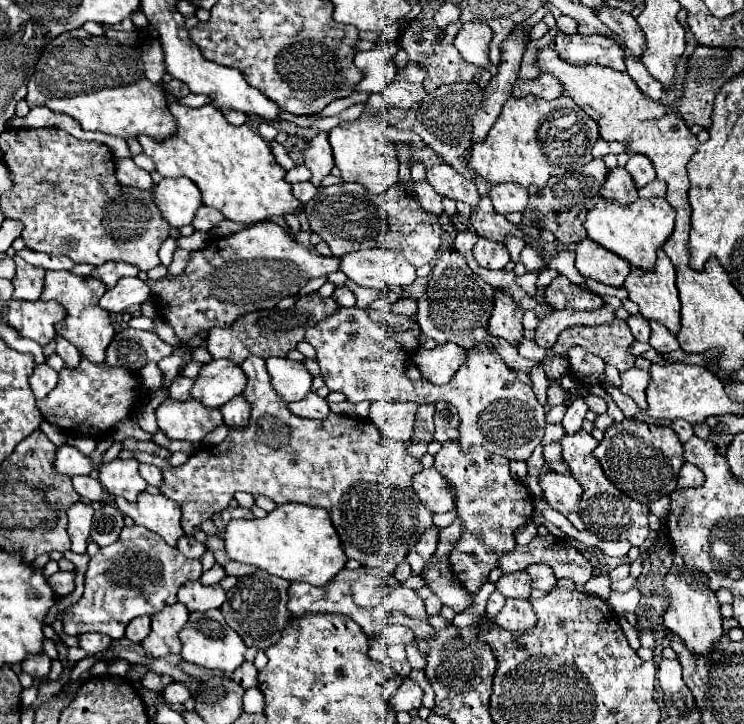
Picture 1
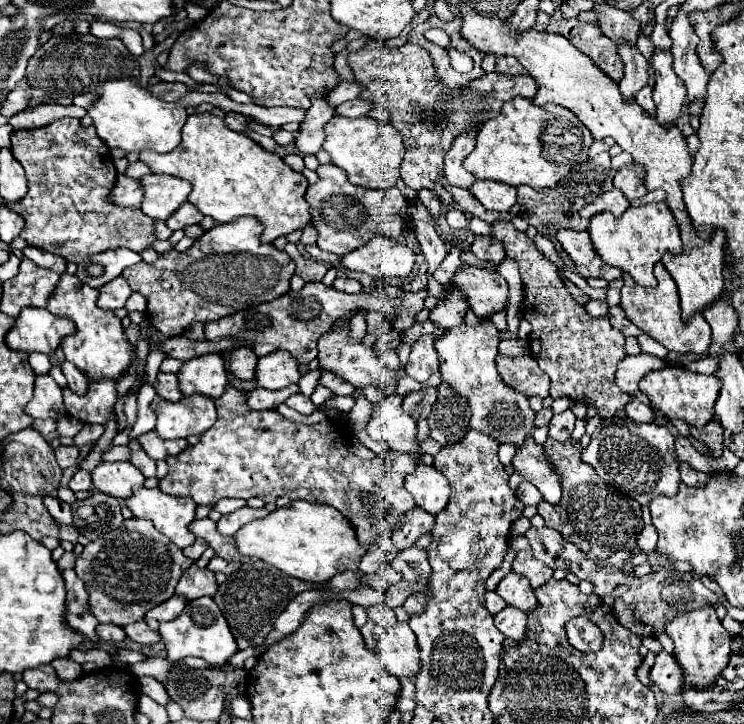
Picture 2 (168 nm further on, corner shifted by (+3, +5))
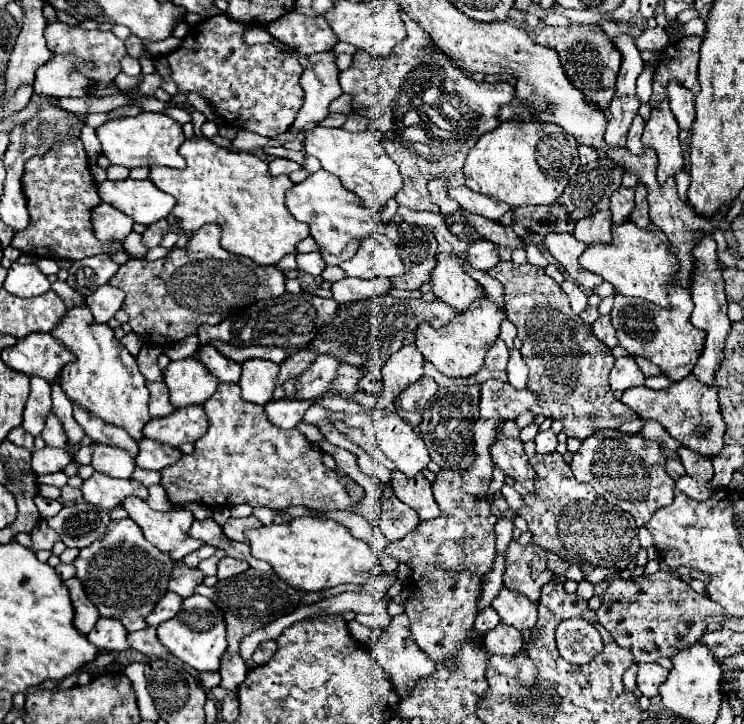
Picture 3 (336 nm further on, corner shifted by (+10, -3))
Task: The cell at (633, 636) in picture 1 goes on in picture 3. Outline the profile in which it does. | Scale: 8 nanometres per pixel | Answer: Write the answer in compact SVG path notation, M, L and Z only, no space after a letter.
M634 663L623 675L623 684L629 691L637 688L636 677L638 673L638 664Z

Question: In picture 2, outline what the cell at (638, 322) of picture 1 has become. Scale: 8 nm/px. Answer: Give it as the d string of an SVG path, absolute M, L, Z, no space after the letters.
M615 305L615 307L611 307L611 309L609 309L609 317L611 317L611 323L613 323L613 327L621 329L625 337L629 337L629 335L637 337L637 335L641 333L641 329L629 321L629 317L627 317L627 313L625 313L625 309L623 309L621 305Z

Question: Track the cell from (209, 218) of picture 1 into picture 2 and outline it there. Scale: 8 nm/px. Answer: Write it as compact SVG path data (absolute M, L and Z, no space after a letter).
M185 203L179 211L175 211L169 219L167 219L167 225L169 225L169 229L173 229L173 231L177 231L177 229L183 229L183 227L187 227L187 225L195 225L195 223L199 223L203 219L203 215L199 213L199 209L193 205L193 203Z

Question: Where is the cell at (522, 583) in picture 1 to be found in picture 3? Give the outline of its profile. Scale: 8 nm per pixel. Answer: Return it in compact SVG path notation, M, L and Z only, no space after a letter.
M502 589L498 593L498 597L492 601L492 607L496 609L496 613L500 615L504 625L512 625L518 631L532 629L538 621L536 603L532 603L528 597L508 591L508 589Z

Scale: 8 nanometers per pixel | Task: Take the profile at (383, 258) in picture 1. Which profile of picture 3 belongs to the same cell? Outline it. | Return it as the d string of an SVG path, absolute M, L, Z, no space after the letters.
M374 233L368 239L364 239L356 255L340 263L340 267L348 277L360 277L360 279L372 279L372 277L392 279L404 273L404 263L398 255L396 243L392 243L382 233Z

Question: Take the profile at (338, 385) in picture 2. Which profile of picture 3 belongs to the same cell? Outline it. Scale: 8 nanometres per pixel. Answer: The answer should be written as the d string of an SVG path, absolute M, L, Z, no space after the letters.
M318 355L318 359L304 371L298 375L298 395L300 399L312 399L320 393L324 393L332 379L336 377L336 369L338 369L340 361L332 355Z

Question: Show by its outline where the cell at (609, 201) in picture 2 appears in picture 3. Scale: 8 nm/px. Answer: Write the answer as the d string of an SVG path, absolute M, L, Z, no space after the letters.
M598 211L598 213L590 215L590 217L580 219L580 223L576 223L574 237L576 237L578 241L586 243L588 247L594 245L594 243L608 245L608 243L612 243L610 227L612 227L610 211Z

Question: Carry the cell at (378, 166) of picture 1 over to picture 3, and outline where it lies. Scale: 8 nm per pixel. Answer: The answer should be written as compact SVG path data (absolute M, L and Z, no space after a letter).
M314 127L308 131L304 139L304 149L308 155L318 157L322 169L338 175L346 189L356 193L364 207L380 209L386 205L388 199L394 199L402 189L402 177L398 165L386 155L382 147L382 137L378 131L362 131L350 133L344 129L328 129L328 127Z

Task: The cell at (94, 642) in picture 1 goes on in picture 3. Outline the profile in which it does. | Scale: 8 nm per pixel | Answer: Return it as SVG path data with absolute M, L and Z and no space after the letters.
M102 617L98 619L96 627L88 633L88 639L102 651L126 651L128 649L128 631L126 627L120 623L120 619L108 619Z

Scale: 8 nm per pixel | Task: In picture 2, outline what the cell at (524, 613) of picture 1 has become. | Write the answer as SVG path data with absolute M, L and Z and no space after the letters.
M505 607L495 615L497 629L511 639L523 639L527 629L527 613L519 611L517 607Z

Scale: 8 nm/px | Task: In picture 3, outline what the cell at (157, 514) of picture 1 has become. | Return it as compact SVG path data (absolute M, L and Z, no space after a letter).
M128 497L122 507L128 511L130 519L138 523L144 537L166 553L172 561L182 561L184 555L202 547L198 539L188 535L192 525L192 513L186 509L172 509L168 513L152 511L146 501Z

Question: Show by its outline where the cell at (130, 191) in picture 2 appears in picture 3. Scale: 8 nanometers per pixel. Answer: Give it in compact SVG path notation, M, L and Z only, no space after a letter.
M100 203L92 211L92 233L98 241L124 241L132 231L134 221L108 203Z

